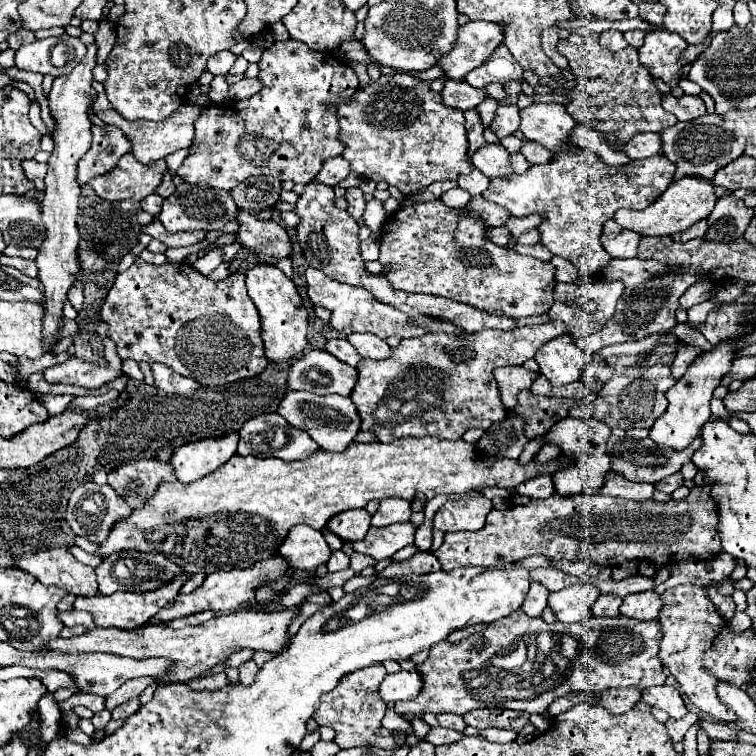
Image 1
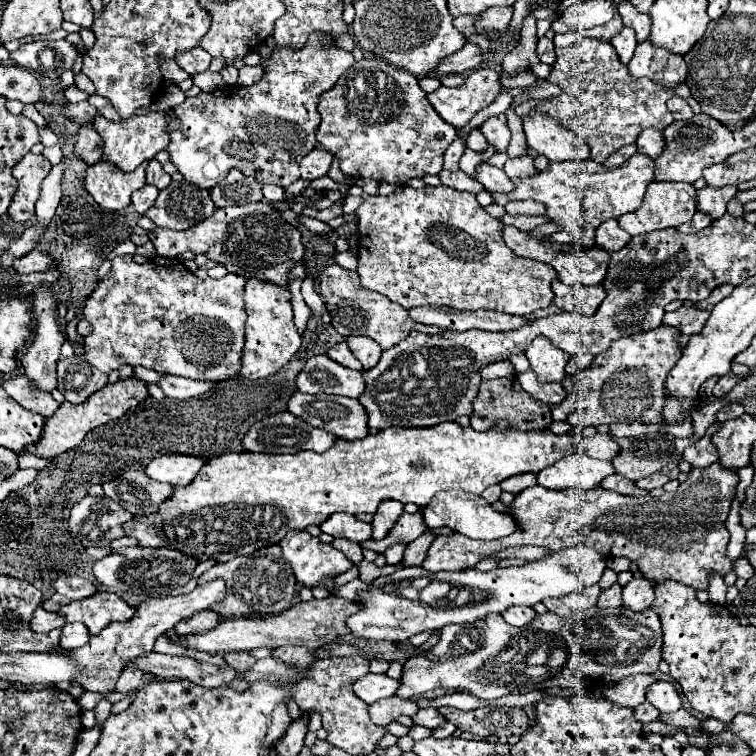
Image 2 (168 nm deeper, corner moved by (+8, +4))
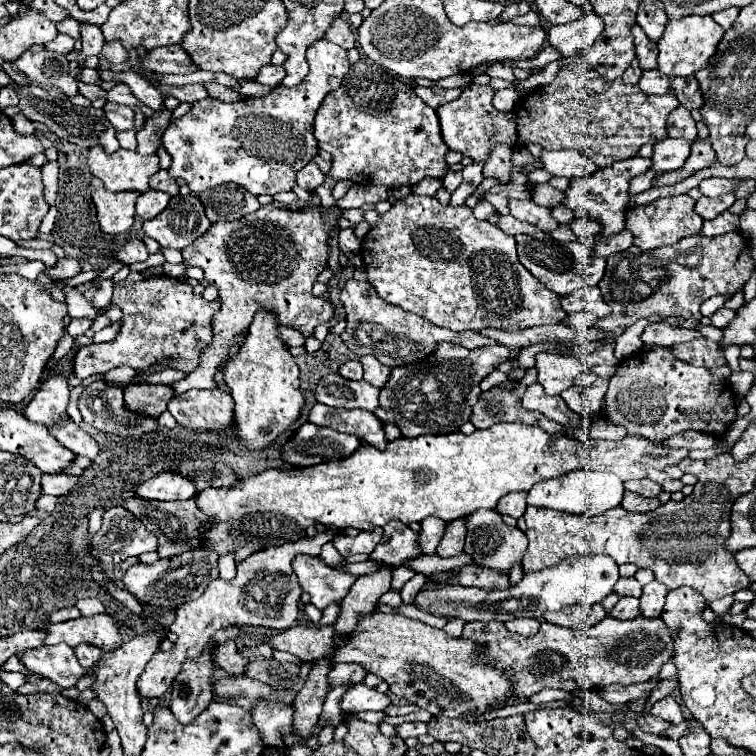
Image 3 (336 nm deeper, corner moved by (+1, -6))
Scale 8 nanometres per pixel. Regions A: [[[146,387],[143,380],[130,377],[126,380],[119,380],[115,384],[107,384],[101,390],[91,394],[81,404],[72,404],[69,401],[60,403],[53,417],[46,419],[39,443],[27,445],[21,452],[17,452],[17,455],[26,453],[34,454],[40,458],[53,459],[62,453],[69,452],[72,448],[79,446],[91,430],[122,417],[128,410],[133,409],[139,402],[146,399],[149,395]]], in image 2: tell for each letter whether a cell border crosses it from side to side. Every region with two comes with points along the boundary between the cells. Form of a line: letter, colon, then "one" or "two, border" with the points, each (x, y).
A: one

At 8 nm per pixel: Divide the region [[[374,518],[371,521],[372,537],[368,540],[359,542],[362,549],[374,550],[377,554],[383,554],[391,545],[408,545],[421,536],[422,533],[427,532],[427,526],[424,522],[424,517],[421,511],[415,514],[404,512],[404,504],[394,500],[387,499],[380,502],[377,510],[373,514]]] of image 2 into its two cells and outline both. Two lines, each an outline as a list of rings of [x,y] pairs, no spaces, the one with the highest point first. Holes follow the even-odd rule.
[[[387,499],[380,502],[377,510],[375,510],[374,518],[371,521],[372,537],[375,539],[385,538],[386,534],[394,524],[396,524],[398,517],[404,512],[404,504],[394,500]]]
[[[421,511],[415,512],[415,514],[403,512],[385,538],[370,538],[359,544],[362,549],[374,550],[377,554],[383,554],[391,545],[408,545],[422,533],[427,532],[426,529],[427,526]]]

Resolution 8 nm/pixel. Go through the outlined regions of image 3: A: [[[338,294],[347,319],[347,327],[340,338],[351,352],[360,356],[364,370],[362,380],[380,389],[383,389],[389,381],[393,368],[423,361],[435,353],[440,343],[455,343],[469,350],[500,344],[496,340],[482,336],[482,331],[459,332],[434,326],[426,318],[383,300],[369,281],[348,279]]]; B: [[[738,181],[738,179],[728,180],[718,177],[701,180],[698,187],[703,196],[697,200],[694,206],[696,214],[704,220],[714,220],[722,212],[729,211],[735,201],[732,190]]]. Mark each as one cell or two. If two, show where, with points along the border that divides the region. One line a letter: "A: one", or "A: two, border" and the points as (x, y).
A: two, border (360, 357), (367, 354), (372, 355), (391, 369)
B: two, border (731, 193), (727, 192), (717, 197), (703, 195)

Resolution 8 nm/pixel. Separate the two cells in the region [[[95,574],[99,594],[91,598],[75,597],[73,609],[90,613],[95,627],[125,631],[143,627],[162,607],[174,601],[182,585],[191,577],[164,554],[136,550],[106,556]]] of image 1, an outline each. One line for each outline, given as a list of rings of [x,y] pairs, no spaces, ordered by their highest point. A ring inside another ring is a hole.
[[[136,550],[106,556],[95,569],[95,574],[98,591],[106,596],[118,593],[119,591],[150,593],[150,591],[161,589],[161,586],[173,581],[176,577],[187,575],[184,568],[166,558],[164,554],[149,554]]]
[[[190,575],[176,577],[173,581],[167,582],[166,585],[161,586],[161,589],[150,591],[150,593],[119,591],[109,596],[99,593],[97,596],[91,598],[75,597],[75,599],[73,599],[73,609],[90,613],[95,627],[132,631],[136,628],[143,627],[162,607],[171,604],[178,595],[182,585],[184,585],[190,577]]]

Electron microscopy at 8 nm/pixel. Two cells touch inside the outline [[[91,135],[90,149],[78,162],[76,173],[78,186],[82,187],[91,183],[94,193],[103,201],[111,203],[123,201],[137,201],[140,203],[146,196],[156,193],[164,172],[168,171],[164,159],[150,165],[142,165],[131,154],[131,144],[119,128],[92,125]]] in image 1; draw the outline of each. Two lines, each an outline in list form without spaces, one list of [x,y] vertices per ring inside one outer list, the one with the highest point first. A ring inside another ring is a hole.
[[[92,125],[91,135],[90,149],[78,162],[76,179],[80,187],[89,183],[90,179],[110,172],[131,150],[128,138],[119,128]]]
[[[127,152],[115,168],[90,179],[89,183],[103,201],[140,203],[146,196],[156,193],[164,172],[168,171],[166,166],[164,159],[142,165],[131,152]]]

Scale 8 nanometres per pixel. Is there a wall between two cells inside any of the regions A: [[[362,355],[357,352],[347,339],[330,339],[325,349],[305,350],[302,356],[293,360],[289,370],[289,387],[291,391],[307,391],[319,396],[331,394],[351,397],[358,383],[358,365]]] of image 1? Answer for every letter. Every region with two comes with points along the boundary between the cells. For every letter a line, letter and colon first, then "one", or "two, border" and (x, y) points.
A: two, border (325, 350), (341, 360), (356, 367)

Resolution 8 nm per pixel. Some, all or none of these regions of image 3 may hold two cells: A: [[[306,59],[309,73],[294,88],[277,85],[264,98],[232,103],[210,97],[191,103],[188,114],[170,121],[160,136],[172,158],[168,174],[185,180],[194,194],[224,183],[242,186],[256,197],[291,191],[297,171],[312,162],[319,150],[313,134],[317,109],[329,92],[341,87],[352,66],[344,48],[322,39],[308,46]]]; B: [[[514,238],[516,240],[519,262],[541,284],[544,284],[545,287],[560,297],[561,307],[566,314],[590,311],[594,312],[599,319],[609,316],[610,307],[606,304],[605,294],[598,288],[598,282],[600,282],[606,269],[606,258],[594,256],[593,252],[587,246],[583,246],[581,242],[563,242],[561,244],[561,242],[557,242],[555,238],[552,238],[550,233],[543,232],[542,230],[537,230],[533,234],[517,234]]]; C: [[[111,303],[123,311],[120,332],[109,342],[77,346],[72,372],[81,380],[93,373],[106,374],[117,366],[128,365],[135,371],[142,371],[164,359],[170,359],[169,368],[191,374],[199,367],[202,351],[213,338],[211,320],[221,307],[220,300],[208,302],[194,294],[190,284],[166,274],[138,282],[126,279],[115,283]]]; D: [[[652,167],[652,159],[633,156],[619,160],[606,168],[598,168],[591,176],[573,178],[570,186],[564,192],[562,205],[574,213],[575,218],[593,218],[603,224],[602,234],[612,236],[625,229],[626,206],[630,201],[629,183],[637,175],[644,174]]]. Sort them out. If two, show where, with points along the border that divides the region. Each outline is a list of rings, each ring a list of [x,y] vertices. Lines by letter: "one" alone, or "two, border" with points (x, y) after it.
A: one
B: two, border (597, 286), (579, 287), (560, 297)
C: one
D: one

